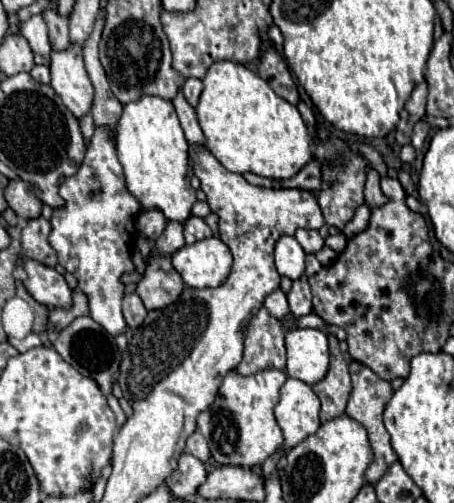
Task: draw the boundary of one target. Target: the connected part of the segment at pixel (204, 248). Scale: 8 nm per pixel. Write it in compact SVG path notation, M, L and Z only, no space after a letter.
M212 236L176 250L172 254L172 266L182 276L186 286L218 286L228 276L232 254L218 238Z

